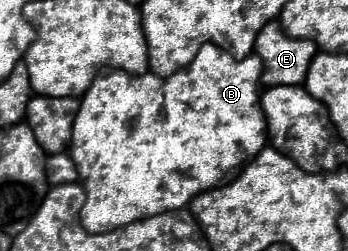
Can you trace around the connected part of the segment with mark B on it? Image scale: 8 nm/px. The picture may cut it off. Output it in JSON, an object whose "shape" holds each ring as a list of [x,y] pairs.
{"shape":[[[211,42],[201,46],[189,66],[167,78],[153,72],[133,76],[121,68],[101,68],[93,86],[85,92],[73,122],[71,158],[87,192],[81,226],[89,234],[111,232],[133,220],[177,210],[197,194],[233,182],[267,144],[267,122],[257,96],[261,72],[263,62],[255,52],[237,62]]]}

